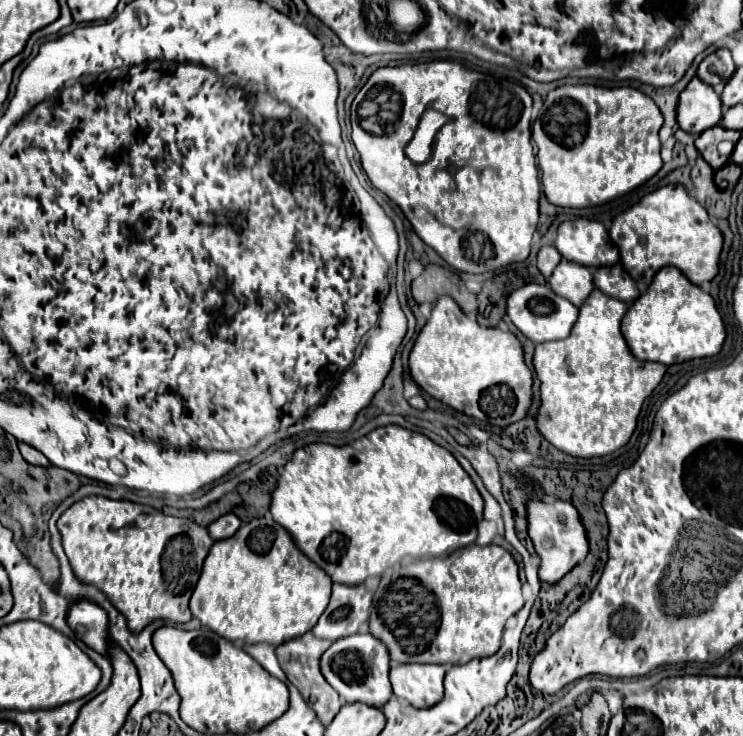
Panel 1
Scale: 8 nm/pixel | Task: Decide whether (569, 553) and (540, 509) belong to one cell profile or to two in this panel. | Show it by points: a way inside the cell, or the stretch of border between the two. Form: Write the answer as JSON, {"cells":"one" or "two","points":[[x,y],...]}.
{"cells":"one","points":[[555,529]]}

